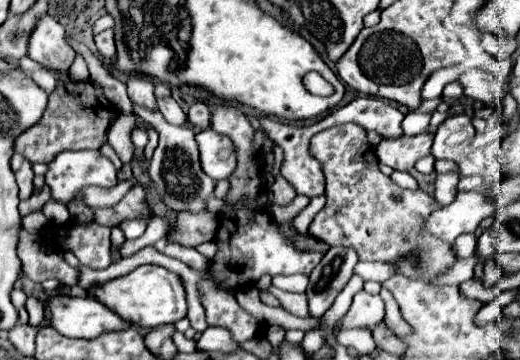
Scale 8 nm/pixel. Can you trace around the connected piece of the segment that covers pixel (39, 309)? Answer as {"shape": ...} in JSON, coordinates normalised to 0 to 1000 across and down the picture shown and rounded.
{"shape":[[[54,828],[50,839],[50,861],[58,872],[58,900],[77,900],[77,889],[85,883],[85,844],[73,828]]]}

